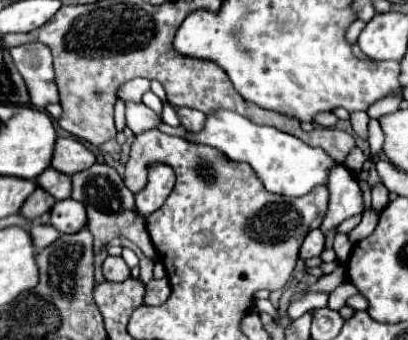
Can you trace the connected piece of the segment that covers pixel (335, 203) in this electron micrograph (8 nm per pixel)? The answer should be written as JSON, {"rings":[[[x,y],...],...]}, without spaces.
{"rings":[[[339,164],[329,174],[329,212],[325,214],[325,220],[321,224],[323,234],[339,226],[345,218],[351,218],[361,212],[363,212],[363,196],[357,184],[357,176],[353,176],[351,170]]]}

